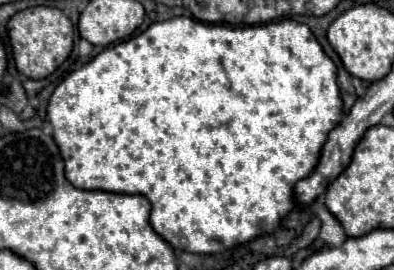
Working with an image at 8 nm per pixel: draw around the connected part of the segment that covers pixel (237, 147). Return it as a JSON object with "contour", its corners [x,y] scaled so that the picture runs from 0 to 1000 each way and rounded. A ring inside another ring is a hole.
{"contour":[[[442,63],[426,78],[386,85],[365,122],[320,152],[289,159],[249,196],[234,226],[183,263],[137,330],[122,374],[122,448],[132,463],[132,507],[162,589],[162,648],[198,700],[254,700],[279,715],[355,715],[386,752],[381,833],[426,893],[442,922],[487,937],[563,937],[594,907],[640,893],[670,863],[701,848],[746,767],[746,685],[782,656],[812,581],[817,537],[832,493],[863,456],[868,367],[853,307],[853,241],[817,189],[812,159],[782,107],[782,93],[721,70],[680,93],[579,100],[533,93],[487,63]]]}

